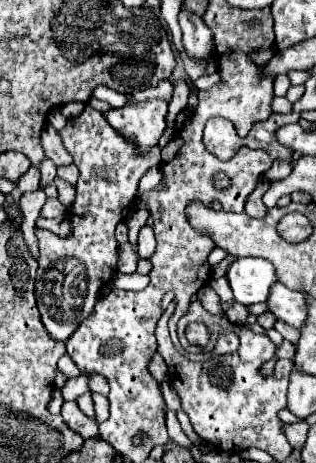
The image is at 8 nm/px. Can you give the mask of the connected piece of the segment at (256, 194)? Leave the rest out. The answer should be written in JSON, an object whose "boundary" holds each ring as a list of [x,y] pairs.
{"boundary":[[[257,183],[257,189],[249,195],[249,199],[247,199],[247,203],[245,203],[245,213],[247,213],[249,217],[263,219],[263,217],[267,215],[267,207],[265,207],[265,203],[261,201],[263,193],[267,191],[267,187],[269,187],[269,183]]]}

